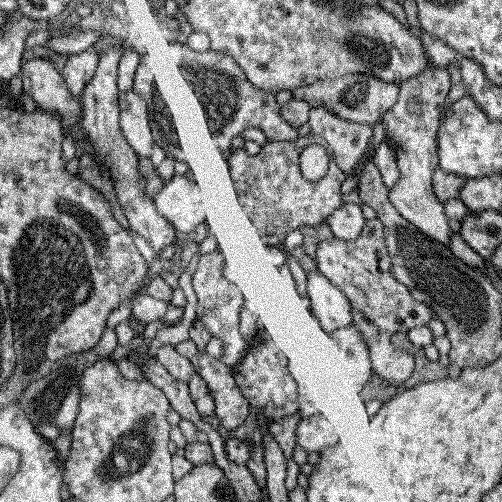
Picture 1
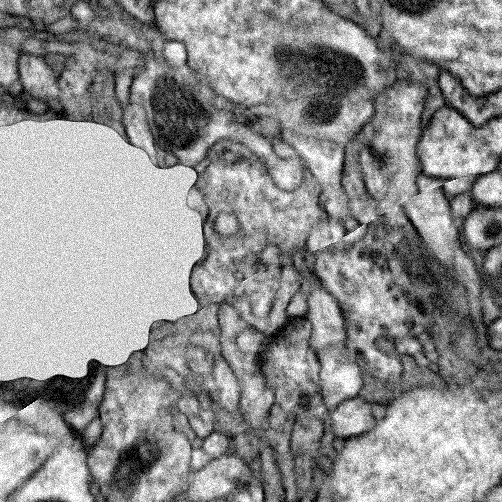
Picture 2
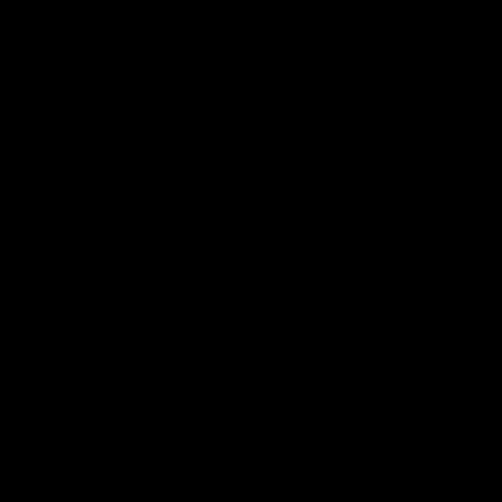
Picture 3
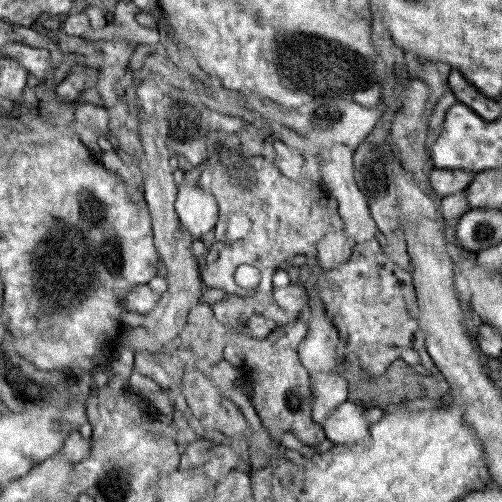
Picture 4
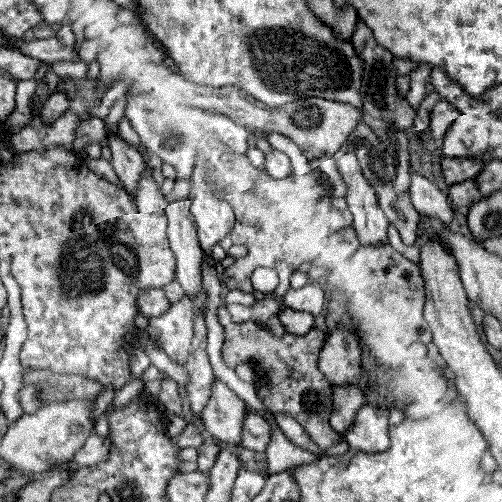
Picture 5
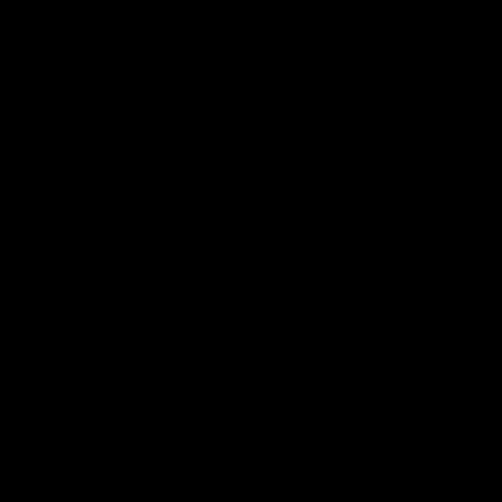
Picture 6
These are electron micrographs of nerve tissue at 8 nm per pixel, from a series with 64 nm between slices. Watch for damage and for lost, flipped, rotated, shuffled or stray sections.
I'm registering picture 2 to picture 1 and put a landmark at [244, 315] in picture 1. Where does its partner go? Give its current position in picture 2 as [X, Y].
[274, 301]

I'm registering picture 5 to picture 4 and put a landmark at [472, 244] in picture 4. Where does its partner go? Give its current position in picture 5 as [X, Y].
[480, 234]

